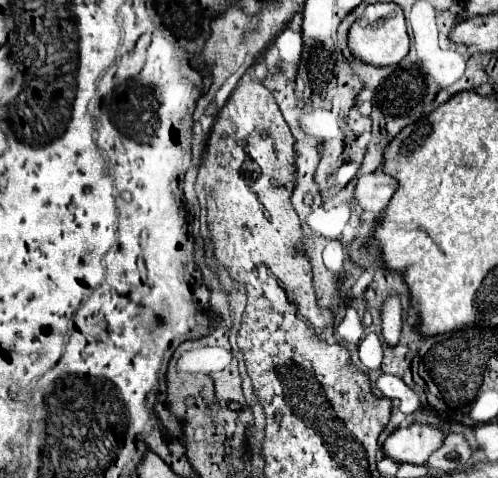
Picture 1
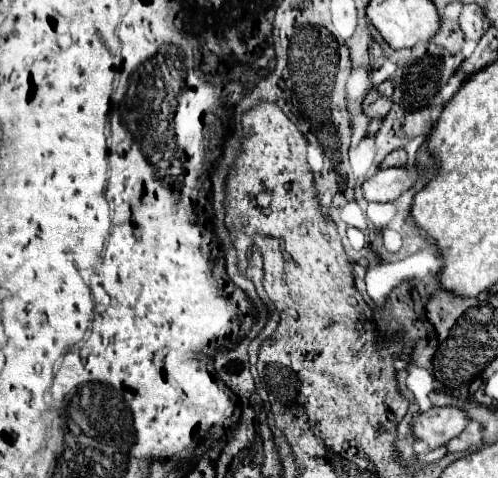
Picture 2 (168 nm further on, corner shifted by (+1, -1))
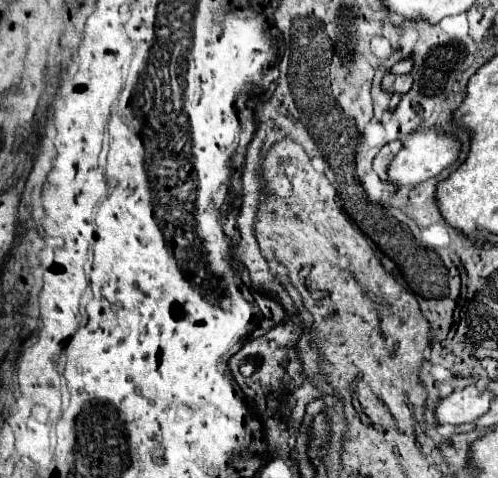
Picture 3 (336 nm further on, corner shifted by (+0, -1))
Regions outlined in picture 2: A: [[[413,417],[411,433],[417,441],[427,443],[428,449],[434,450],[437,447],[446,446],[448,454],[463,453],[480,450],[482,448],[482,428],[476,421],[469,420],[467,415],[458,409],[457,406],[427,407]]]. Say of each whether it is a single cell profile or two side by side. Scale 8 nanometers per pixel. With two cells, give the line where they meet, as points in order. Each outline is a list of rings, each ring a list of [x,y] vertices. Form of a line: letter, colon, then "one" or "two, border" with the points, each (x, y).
A: two, border (470, 420), (462, 431), (446, 446)

